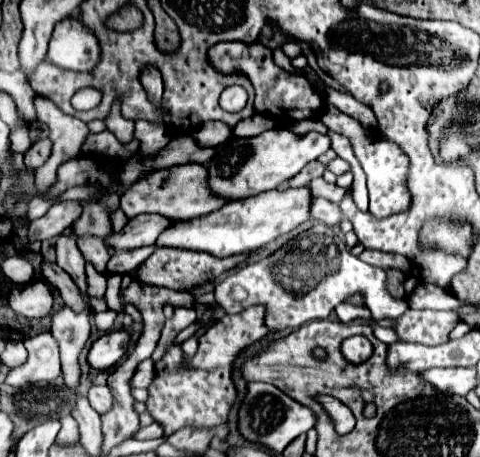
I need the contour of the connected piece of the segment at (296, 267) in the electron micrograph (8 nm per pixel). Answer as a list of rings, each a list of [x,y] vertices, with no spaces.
[[[316,225],[310,231],[300,233],[296,239],[292,239],[288,243],[286,249],[282,249],[280,259],[274,261],[274,267],[268,267],[268,259],[262,261],[254,261],[254,263],[246,263],[242,267],[238,267],[236,271],[228,273],[214,289],[216,295],[216,303],[218,307],[224,309],[224,313],[242,313],[246,307],[250,305],[264,305],[266,307],[266,327],[270,331],[282,331],[282,329],[298,329],[300,325],[308,323],[308,321],[318,321],[318,319],[326,319],[334,307],[342,301],[346,301],[352,295],[362,295],[366,307],[372,311],[372,317],[376,321],[380,319],[396,319],[400,317],[406,309],[408,303],[404,299],[394,299],[388,289],[386,289],[386,271],[374,265],[368,265],[364,261],[360,261],[358,257],[354,257],[346,243],[326,225]]]

